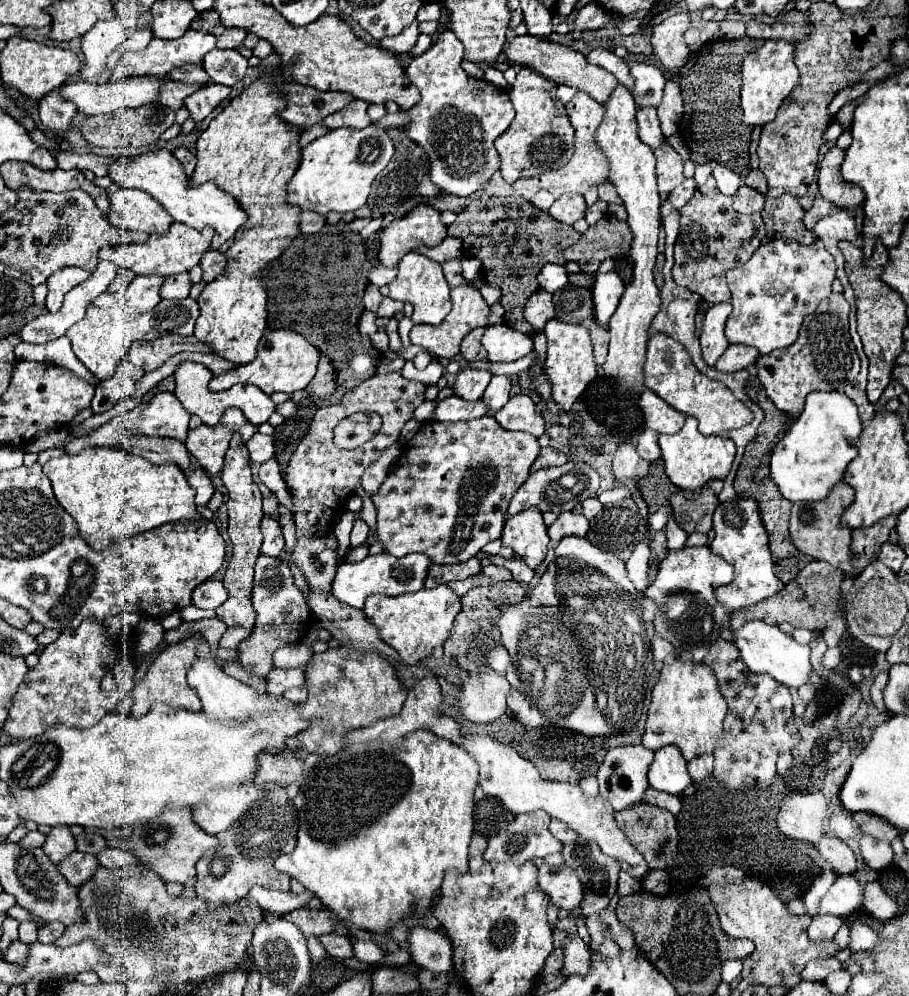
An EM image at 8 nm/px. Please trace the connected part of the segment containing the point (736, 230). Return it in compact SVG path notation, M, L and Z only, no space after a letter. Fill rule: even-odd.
M710 176L692 200L680 208L680 234L676 240L672 278L678 286L700 294L706 302L718 304L730 300L726 270L742 266L762 244L766 232L760 214L740 214L732 208L732 198L724 196Z

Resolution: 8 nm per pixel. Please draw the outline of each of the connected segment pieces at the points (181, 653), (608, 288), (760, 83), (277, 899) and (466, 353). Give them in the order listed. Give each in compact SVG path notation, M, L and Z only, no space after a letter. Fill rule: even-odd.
M192 636L180 644L174 644L174 646L168 646L164 652L160 652L156 656L156 660L150 664L146 676L134 684L132 688L132 698L134 698L134 706L132 706L132 716L140 718L144 716L150 706L154 702L164 702L164 704L170 704L170 706L178 706L178 708L186 708L186 710L192 710L192 712L198 712L202 710L202 704L200 704L200 698L194 694L194 690L186 684L186 672L188 668L192 666L194 658L214 658L218 666L223 666L223 661L216 658L207 642L200 638L200 636ZM197 646L199 646L199 657L197 656ZM194 648L196 648L196 654L194 654Z
M616 272L596 274L592 296L594 296L594 314L598 324L608 326L610 316L618 308L622 292L624 292L624 282Z
M766 40L756 52L748 54L740 68L742 90L740 108L744 114L744 124L764 126L774 120L778 106L798 84L798 68L794 64L794 46L784 40Z
M254 888L252 894L256 896L258 904L266 912L274 912L278 916L288 914L296 908L306 908L308 902L314 898L314 894L310 890L306 890L302 894L292 894L292 892L272 892L272 890L264 890L264 888Z
M474 328L468 336L464 336L462 344L460 344L460 356L468 362L478 362L478 360L486 360L484 354L484 346L480 344L480 338L484 334L484 328Z

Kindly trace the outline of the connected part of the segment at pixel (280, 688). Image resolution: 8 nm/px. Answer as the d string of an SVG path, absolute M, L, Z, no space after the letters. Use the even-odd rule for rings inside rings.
M272 668L266 676L266 682L268 682L268 686L266 686L268 694L282 696L286 690L304 684L304 670L300 670L300 668L290 668L290 670Z

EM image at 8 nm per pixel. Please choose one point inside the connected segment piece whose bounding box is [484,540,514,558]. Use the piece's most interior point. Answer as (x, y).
(495, 547)

